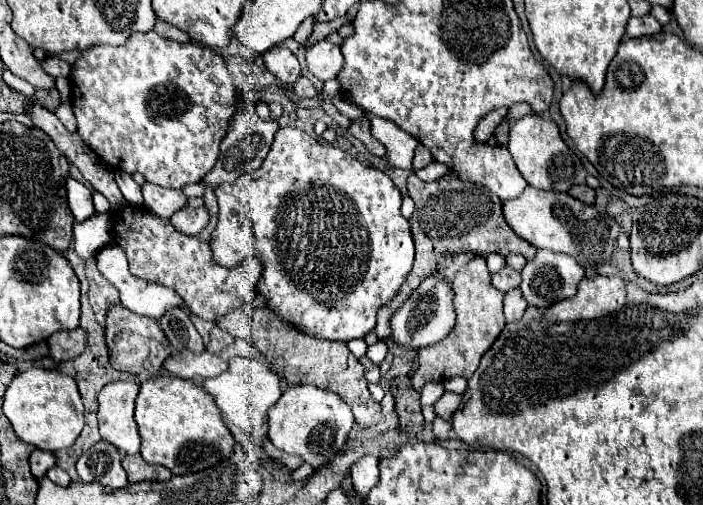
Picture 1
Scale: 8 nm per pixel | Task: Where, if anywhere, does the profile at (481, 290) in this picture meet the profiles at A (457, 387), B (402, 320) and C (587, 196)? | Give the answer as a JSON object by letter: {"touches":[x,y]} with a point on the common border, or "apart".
{"A":{"touches":[455,376]},"B":{"touches":[451,330]},"C":"apart"}

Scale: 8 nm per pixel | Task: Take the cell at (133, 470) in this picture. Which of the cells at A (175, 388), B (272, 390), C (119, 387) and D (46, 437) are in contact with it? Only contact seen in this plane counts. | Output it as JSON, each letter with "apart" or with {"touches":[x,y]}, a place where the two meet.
{"A":{"touches":[146,462]},"B":"apart","C":{"touches":[131,454]},"D":"apart"}

